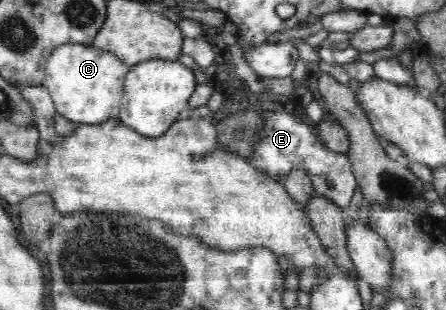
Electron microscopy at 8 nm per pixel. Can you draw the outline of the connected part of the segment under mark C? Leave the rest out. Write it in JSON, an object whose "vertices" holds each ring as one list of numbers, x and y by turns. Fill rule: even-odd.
{"vertices":[[80,43,58,46,45,67,42,83,50,93,57,115,80,125,100,125,119,119,126,72,131,67,114,54]]}

